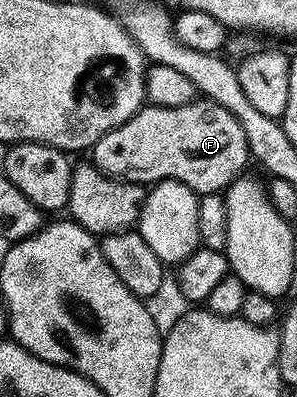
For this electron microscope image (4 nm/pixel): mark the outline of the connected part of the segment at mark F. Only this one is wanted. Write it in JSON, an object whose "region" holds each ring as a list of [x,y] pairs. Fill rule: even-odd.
{"region":[[[197,99],[186,103],[182,107],[158,107],[157,105],[145,104],[130,119],[126,119],[126,123],[122,123],[118,127],[114,127],[114,131],[110,131],[106,135],[102,135],[102,139],[98,139],[98,143],[92,146],[90,150],[91,160],[95,163],[103,173],[107,173],[109,177],[131,181],[138,185],[151,187],[158,181],[177,181],[186,187],[193,189],[197,195],[206,193],[220,193],[227,190],[228,186],[245,172],[244,169],[250,165],[250,154],[248,152],[248,144],[246,143],[246,131],[242,131],[242,123],[238,123],[238,119],[234,119],[234,115],[230,115],[230,111],[226,111],[226,107],[222,107],[216,101],[207,99]]]}

